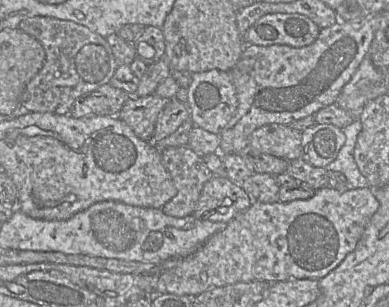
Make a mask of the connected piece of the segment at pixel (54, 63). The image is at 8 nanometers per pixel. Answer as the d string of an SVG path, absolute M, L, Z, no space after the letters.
M35 16L24 19L17 28L38 40L45 52L42 68L20 97L20 106L28 112L69 114L77 98L109 83L119 66L107 40L75 22Z

